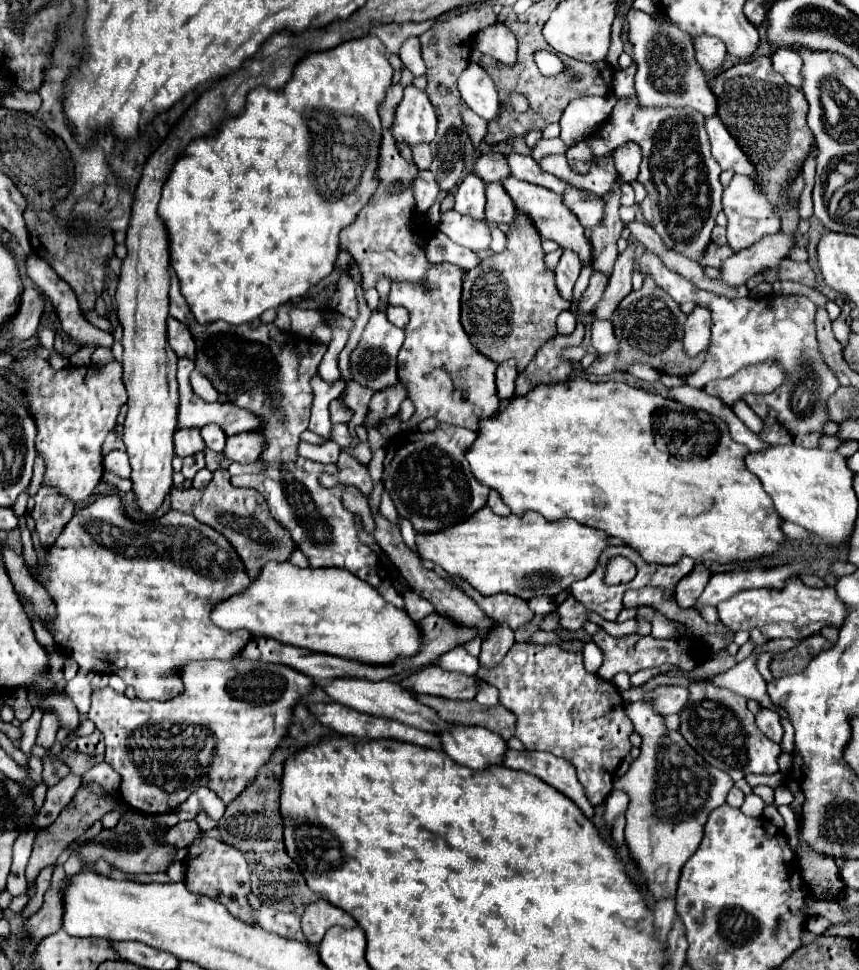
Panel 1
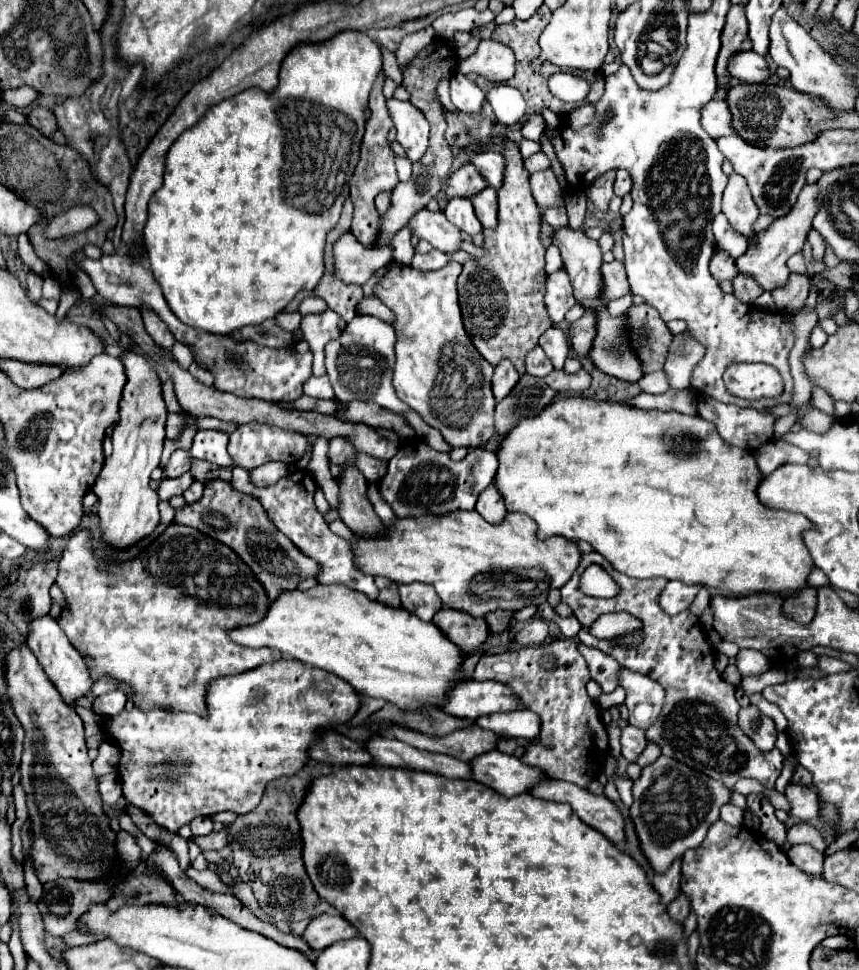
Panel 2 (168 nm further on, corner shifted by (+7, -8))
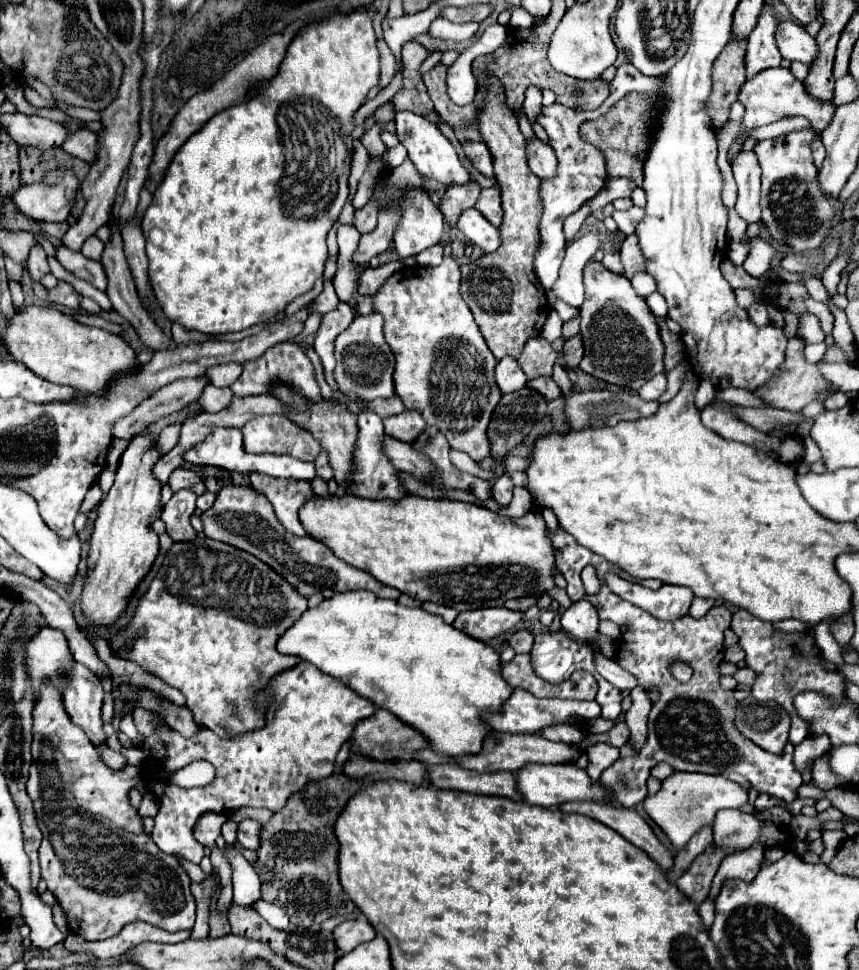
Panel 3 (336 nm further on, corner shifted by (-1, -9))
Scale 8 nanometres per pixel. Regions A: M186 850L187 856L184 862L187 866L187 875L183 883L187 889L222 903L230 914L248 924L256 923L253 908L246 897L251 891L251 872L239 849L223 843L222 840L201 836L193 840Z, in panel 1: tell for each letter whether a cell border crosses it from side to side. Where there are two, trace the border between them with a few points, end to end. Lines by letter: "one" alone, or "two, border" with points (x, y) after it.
A: one

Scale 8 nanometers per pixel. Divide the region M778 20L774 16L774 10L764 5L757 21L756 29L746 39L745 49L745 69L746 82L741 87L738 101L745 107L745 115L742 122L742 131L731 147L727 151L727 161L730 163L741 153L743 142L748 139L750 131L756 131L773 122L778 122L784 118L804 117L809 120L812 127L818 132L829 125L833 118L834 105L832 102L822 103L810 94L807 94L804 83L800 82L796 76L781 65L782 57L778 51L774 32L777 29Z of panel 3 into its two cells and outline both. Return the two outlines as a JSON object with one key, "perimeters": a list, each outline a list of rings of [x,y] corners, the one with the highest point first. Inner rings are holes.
{"perimeters":[[[[764,5],[756,29],[753,29],[746,39],[746,79],[753,79],[759,72],[781,65],[782,57],[774,39],[777,25],[778,20],[774,16],[774,10]]],[[[780,65],[759,72],[753,79],[746,79],[743,87],[741,87],[740,95],[738,95],[738,101],[744,105],[745,115],[742,122],[743,129],[727,151],[727,161],[730,163],[741,153],[740,148],[742,148],[743,142],[745,143],[745,140],[748,139],[750,131],[756,131],[760,127],[778,122],[784,118],[804,117],[809,120],[814,129],[820,132],[826,128],[826,125],[829,125],[835,109],[832,102],[822,103],[807,94],[804,83],[800,82],[788,68]]]]}

